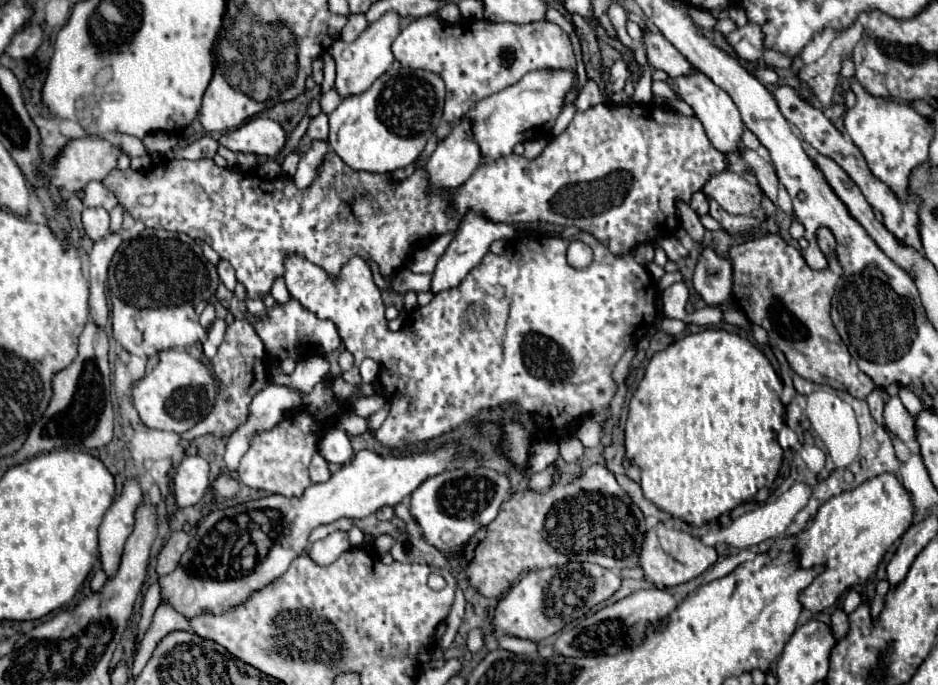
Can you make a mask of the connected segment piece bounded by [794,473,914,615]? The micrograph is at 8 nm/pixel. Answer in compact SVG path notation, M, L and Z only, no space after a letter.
M882 473L854 491L846 491L826 501L812 517L810 527L796 535L794 549L798 567L824 567L824 571L804 591L800 591L798 599L802 609L818 615L834 605L848 587L864 583L872 573L876 573L886 549L910 527L912 517L912 499L892 473Z

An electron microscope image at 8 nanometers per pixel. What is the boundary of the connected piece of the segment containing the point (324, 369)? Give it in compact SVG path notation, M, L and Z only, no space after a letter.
M316 355L314 359L304 359L296 365L296 371L292 375L282 375L280 367L272 363L270 367L270 379L278 385L288 385L292 389L298 389L302 393L310 393L316 383L320 383L330 373L330 361L326 357Z

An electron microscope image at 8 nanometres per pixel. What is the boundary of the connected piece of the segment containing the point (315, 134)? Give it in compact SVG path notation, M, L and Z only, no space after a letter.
M320 113L318 117L314 117L310 121L310 127L306 131L312 139L320 139L320 141L326 141L328 139L328 117L324 113Z

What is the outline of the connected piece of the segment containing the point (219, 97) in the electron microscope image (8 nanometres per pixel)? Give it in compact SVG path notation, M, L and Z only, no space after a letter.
M214 69L214 79L204 93L204 103L198 115L202 127L212 131L228 131L238 127L248 117L262 111L262 103L250 99L242 91L234 91L230 83L226 83L220 69Z

